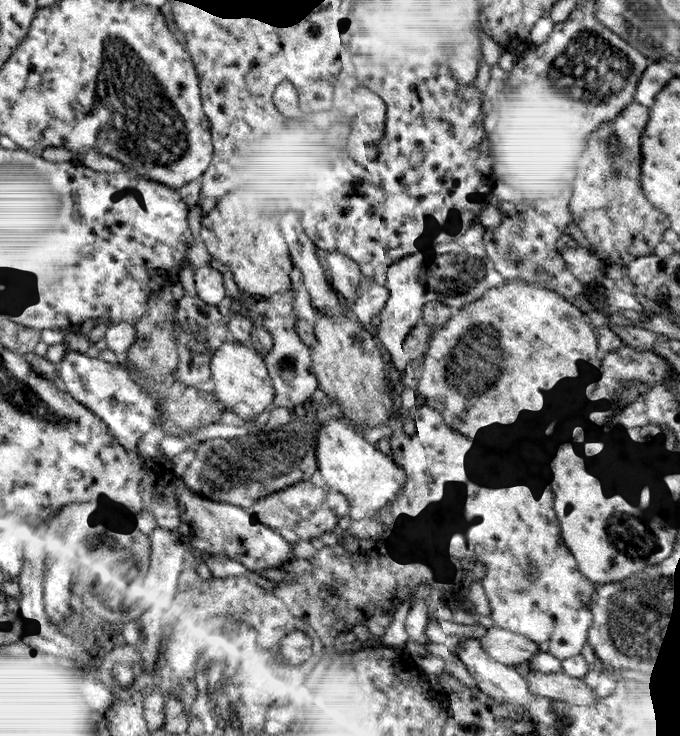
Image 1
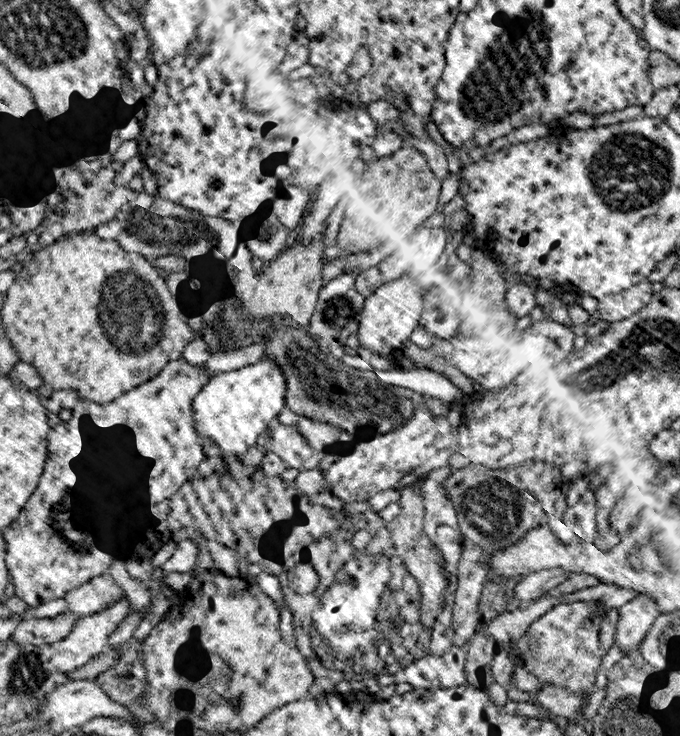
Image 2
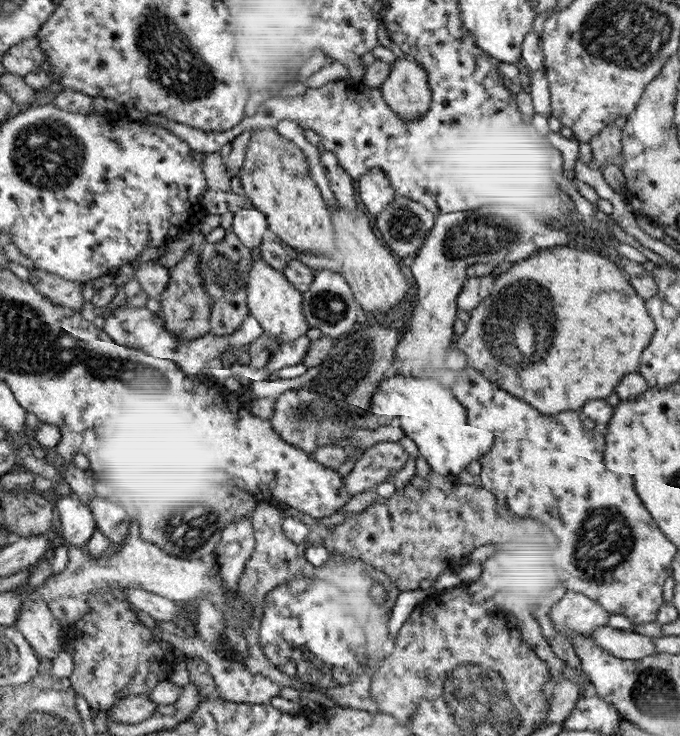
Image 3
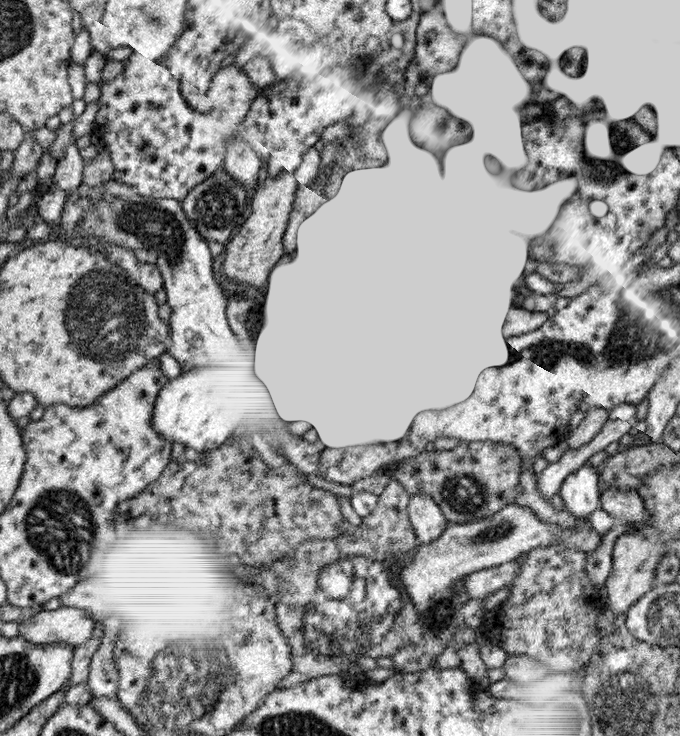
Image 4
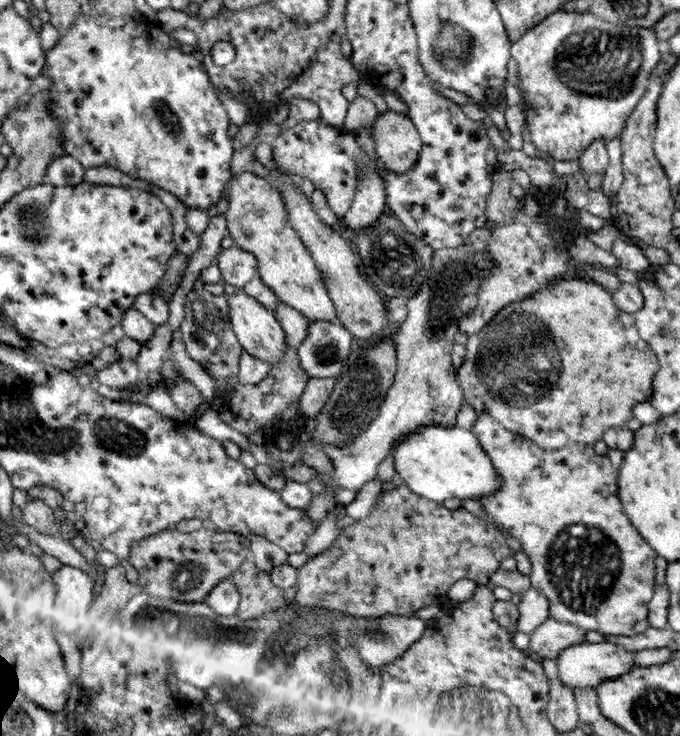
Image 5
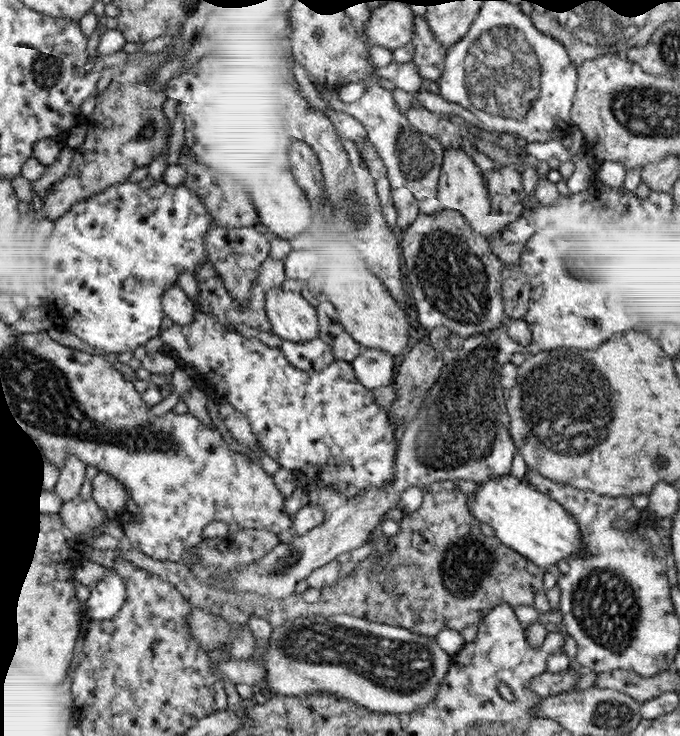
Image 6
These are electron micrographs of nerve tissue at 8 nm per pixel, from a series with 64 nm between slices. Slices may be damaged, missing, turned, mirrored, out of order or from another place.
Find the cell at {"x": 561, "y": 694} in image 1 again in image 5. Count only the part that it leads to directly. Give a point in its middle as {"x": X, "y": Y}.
{"x": 581, "y": 667}

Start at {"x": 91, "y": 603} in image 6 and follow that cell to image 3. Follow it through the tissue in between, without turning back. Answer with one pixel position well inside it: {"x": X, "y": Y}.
{"x": 78, "y": 523}

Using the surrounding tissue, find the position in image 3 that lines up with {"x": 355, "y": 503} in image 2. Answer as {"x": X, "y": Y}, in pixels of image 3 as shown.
{"x": 324, "y": 519}

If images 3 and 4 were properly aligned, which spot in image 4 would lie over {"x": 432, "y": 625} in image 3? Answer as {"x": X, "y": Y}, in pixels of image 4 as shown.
{"x": 231, "y": 601}

